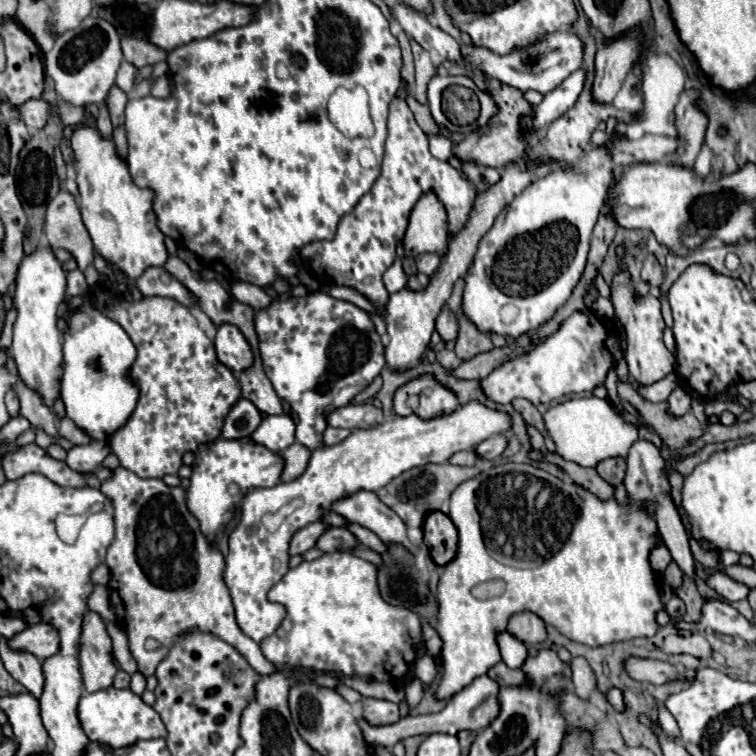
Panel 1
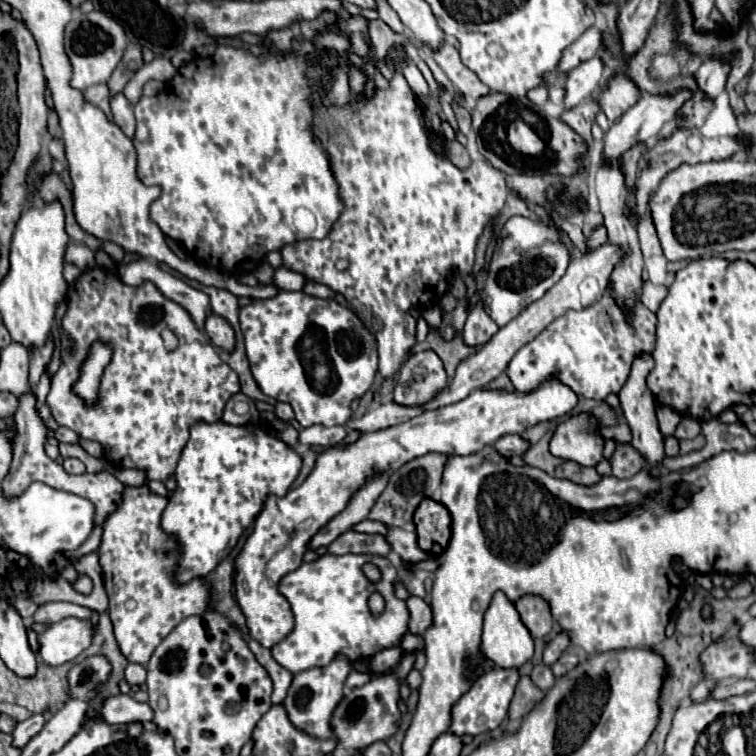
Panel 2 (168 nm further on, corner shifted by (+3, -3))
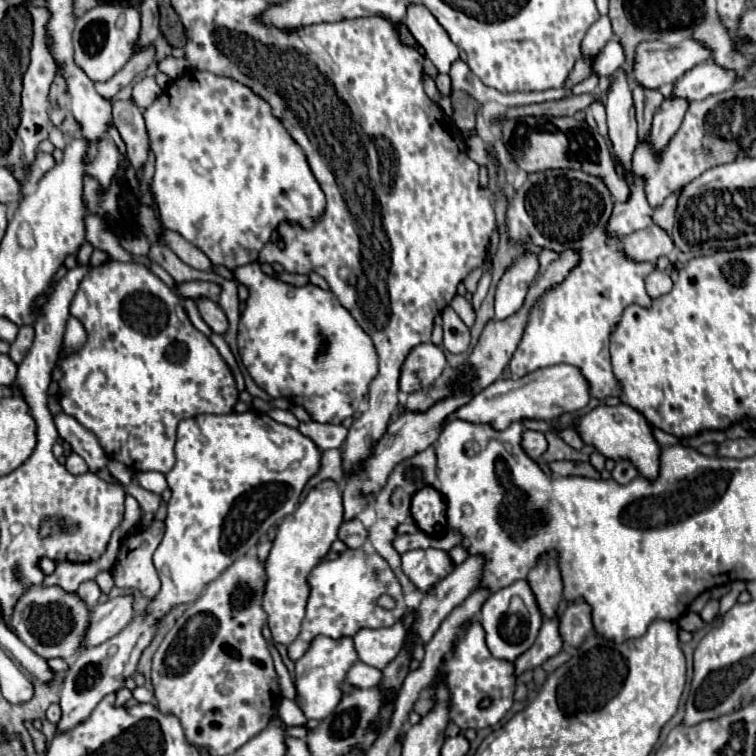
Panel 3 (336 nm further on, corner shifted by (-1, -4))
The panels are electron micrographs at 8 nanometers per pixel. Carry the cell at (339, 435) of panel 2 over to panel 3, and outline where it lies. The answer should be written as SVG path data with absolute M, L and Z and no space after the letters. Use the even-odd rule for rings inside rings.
M307 421L299 423L299 431L305 433L315 441L315 445L325 451L325 449L337 449L343 445L347 437L347 429L343 425L331 425L331 423L317 423L317 421Z

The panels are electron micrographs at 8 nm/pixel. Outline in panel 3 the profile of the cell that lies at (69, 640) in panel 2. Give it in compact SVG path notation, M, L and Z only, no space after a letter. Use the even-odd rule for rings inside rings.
M119 595L107 603L97 603L91 607L89 629L83 637L81 647L95 647L115 637L133 619L133 595Z

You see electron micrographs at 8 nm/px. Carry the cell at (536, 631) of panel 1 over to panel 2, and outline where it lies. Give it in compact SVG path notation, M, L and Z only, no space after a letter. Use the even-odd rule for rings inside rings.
M523 596L515 602L515 608L521 616L521 622L533 638L543 638L551 632L553 618L549 614L549 606L545 604L545 600L537 596Z

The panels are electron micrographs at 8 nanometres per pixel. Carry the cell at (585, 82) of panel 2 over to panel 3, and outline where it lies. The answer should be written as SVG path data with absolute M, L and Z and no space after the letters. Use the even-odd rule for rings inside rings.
M613 37L605 49L601 49L601 53L595 57L593 61L593 71L599 77L611 77L621 65L625 65L625 53L621 47L619 37Z

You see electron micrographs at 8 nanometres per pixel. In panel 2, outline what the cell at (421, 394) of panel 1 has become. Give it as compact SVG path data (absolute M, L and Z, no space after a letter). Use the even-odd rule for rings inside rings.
M419 352L407 358L397 374L393 398L401 406L425 406L447 388L447 374L435 352Z

